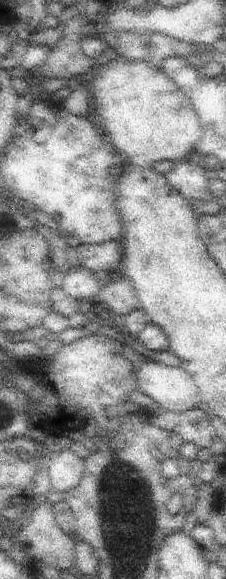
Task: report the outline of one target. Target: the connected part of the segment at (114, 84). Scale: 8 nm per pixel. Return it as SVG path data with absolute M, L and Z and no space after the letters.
M120 55L116 61L105 66L96 66L94 86L89 88L93 108L101 118L102 130L107 140L124 154L130 163L141 167L151 167L157 162L182 162L196 152L196 145L203 137L203 126L191 100L178 88L178 85L146 61L127 61Z

